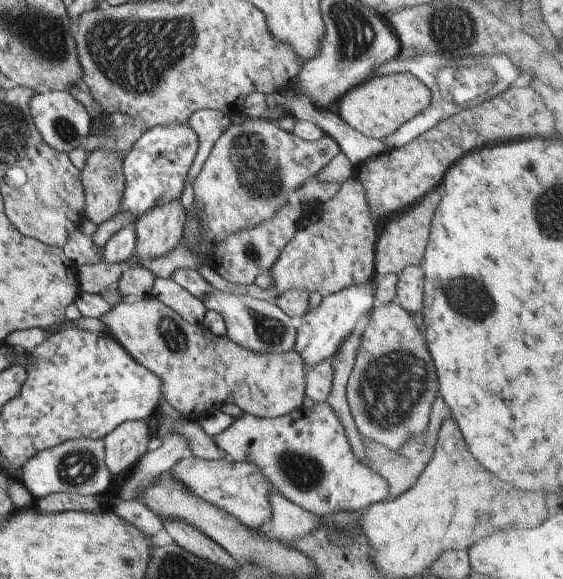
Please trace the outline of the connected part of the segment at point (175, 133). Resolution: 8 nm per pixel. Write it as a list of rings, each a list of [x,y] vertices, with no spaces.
[[[166,123],[149,128],[124,158],[126,186],[119,213],[143,214],[180,198],[199,146],[197,132],[187,123]]]

